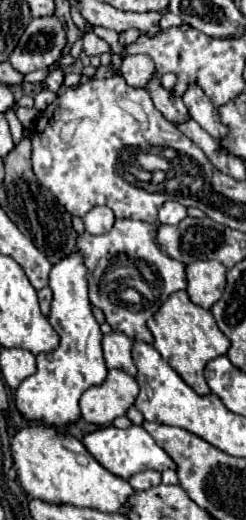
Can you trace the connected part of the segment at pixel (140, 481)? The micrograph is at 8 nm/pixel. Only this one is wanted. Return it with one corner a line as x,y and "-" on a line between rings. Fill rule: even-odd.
140,471
136,475
130,477
130,485
134,491
146,491
146,489
152,489
152,487
158,487
160,485
160,473
158,471

